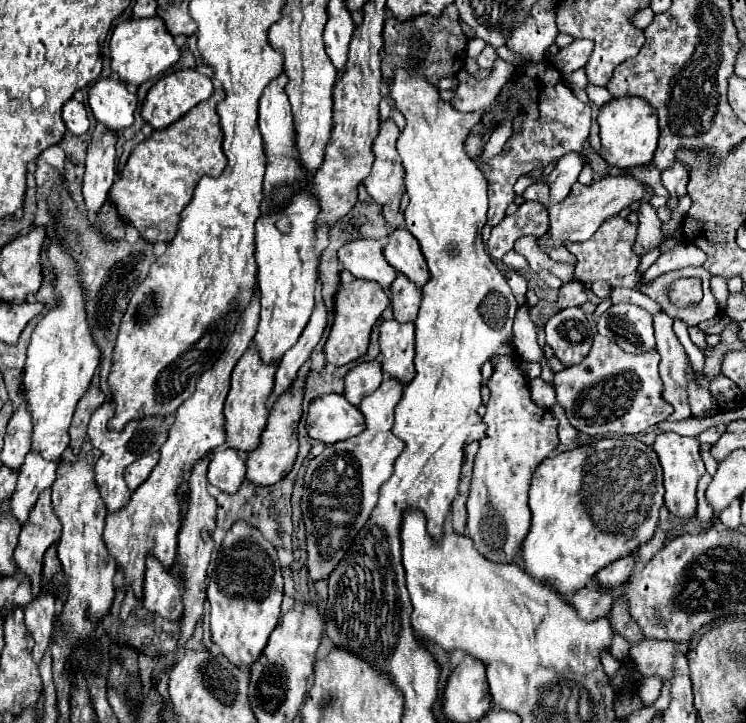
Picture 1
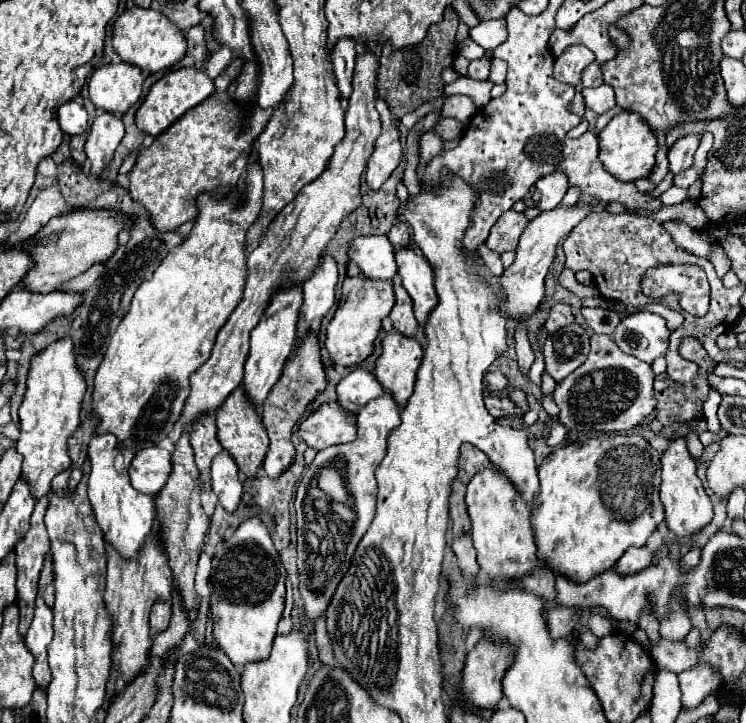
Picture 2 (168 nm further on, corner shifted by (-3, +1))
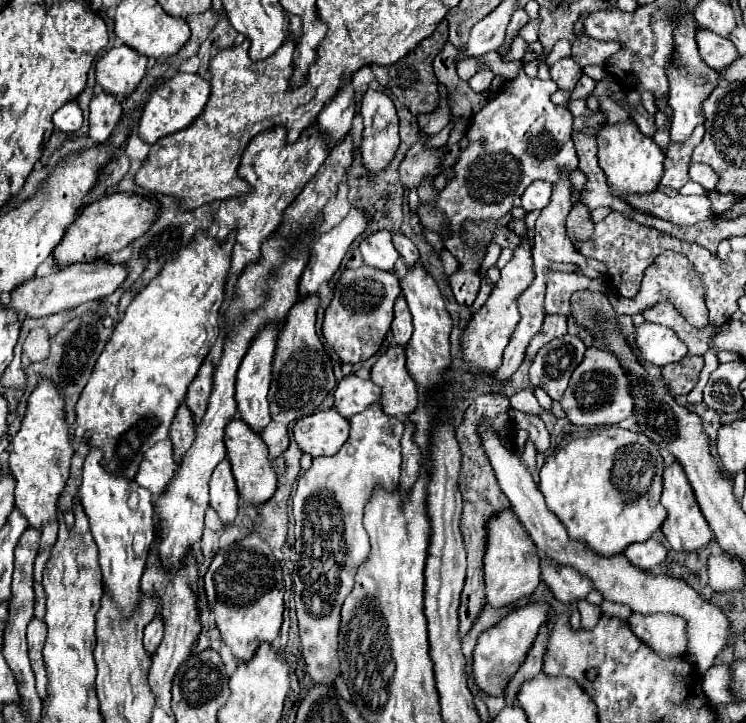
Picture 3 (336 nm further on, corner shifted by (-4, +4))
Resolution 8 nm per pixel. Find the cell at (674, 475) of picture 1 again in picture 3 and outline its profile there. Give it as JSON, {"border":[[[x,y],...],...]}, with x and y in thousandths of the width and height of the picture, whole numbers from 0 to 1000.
{"border":[[[910,638],[894,643],[894,649],[889,654],[889,685],[886,685],[886,696],[894,704],[894,718],[891,718],[891,723],[886,729],[886,734],[889,734],[889,740],[897,748],[897,754],[905,762],[934,762],[934,759],[945,757],[956,746],[956,734],[950,732],[948,718],[937,707],[937,696],[932,690],[929,674],[926,674],[924,663],[918,660],[916,646],[910,643]]]}

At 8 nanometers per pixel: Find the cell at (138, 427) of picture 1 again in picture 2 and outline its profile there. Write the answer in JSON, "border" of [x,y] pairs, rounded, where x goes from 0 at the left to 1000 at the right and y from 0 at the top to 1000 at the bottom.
{"border":[[[153,600],[123,603],[118,614],[118,636],[121,636],[118,692],[126,705],[126,716],[139,739],[139,747],[166,775],[185,772],[185,763],[190,763],[196,741],[204,736],[206,716],[209,716],[206,689],[180,678],[174,669],[172,647],[174,647],[177,633],[180,633],[177,622],[158,622]]]}

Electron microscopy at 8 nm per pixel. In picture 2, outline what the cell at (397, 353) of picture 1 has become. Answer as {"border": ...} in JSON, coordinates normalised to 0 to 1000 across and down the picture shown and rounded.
{"border":[[[523,459],[512,470],[512,492],[504,498],[501,517],[536,564],[542,564],[544,553],[552,548],[566,492],[568,487],[558,467]]]}

